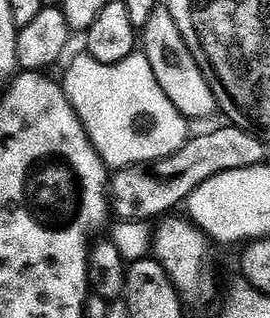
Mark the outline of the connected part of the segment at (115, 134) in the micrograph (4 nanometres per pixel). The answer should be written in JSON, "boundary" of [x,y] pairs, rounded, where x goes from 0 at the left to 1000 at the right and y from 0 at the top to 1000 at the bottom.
{"boundary":[[[496,160],[481,179],[422,204],[367,198],[326,173],[285,179],[241,230],[233,277],[352,475],[407,535],[467,531],[478,519],[515,519],[526,506],[585,506],[630,494],[663,478],[693,447],[704,384],[656,346],[648,324],[633,324],[633,311],[604,299],[604,274],[589,274],[589,248],[574,248],[574,223],[559,223],[559,198],[533,164]]]}

